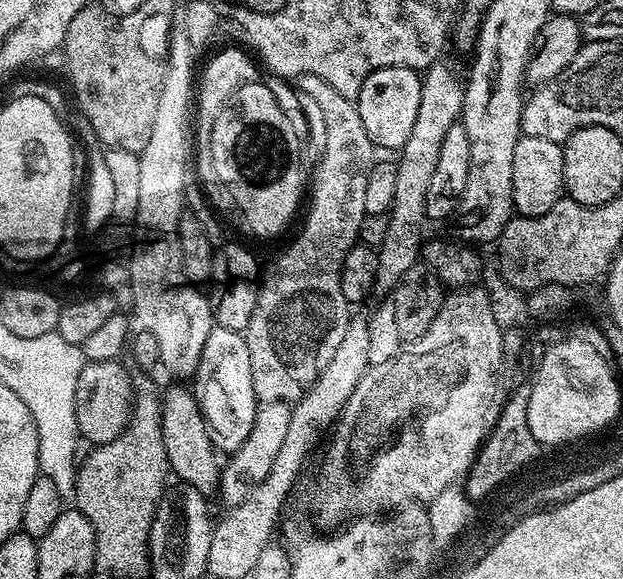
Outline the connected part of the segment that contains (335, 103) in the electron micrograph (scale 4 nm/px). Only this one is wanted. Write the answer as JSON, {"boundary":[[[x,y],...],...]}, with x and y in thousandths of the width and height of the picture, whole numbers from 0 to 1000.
{"boundary":[[[507,128],[477,133],[475,152],[486,168],[491,164],[494,171],[504,173],[510,185],[510,200],[523,219],[523,250],[504,290],[504,313],[494,318],[498,361],[491,366],[491,389],[467,418],[465,430],[449,437],[429,470],[425,465],[417,484],[411,534],[392,568],[406,674],[419,696],[475,694],[526,632],[552,584],[565,551],[565,532],[549,504],[549,454],[563,428],[576,420],[575,399],[589,371],[584,363],[584,321],[591,321],[591,301],[597,301],[604,282],[600,247],[584,226],[584,209],[578,206],[578,190],[570,174],[552,169],[552,162],[526,149],[520,135],[507,135]]]}

